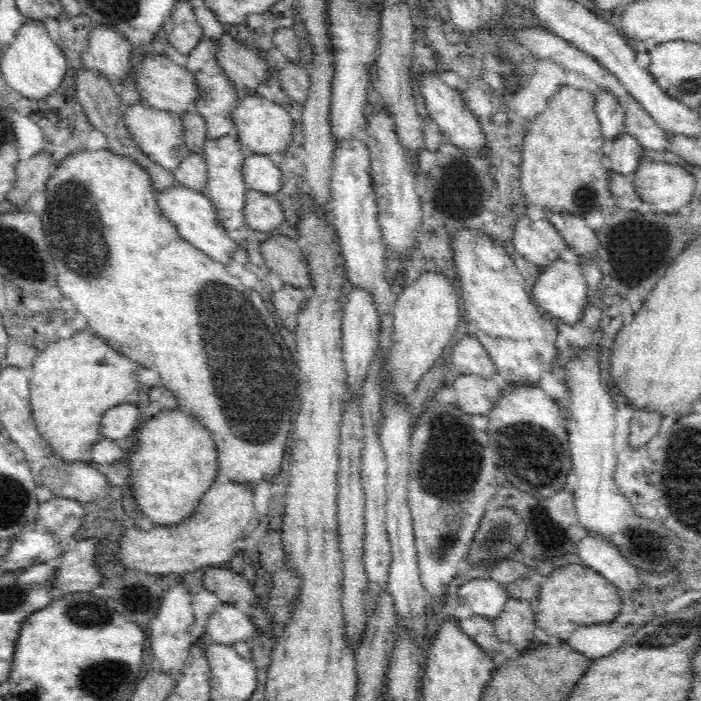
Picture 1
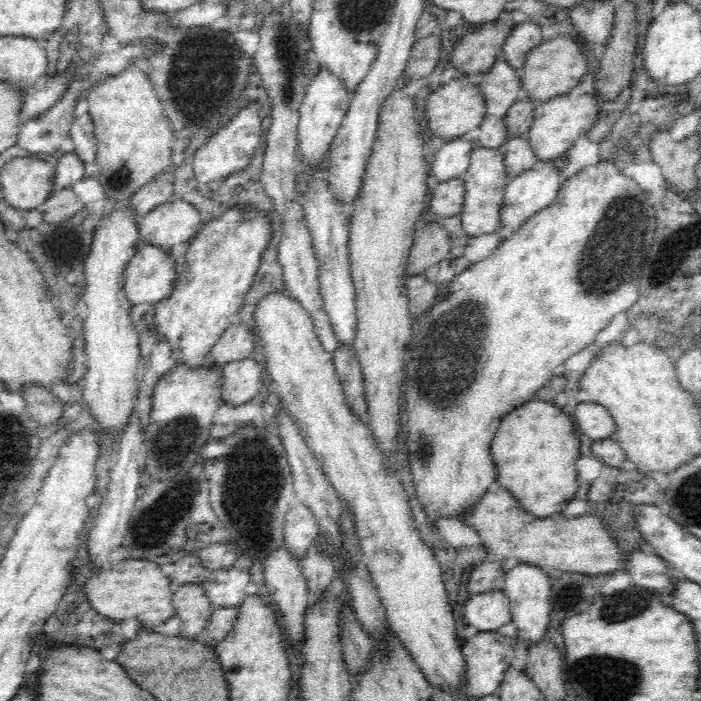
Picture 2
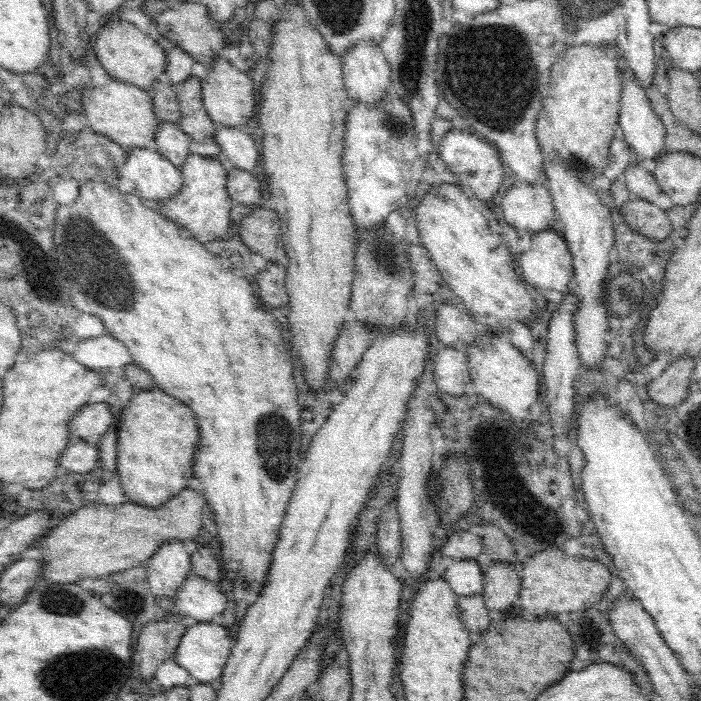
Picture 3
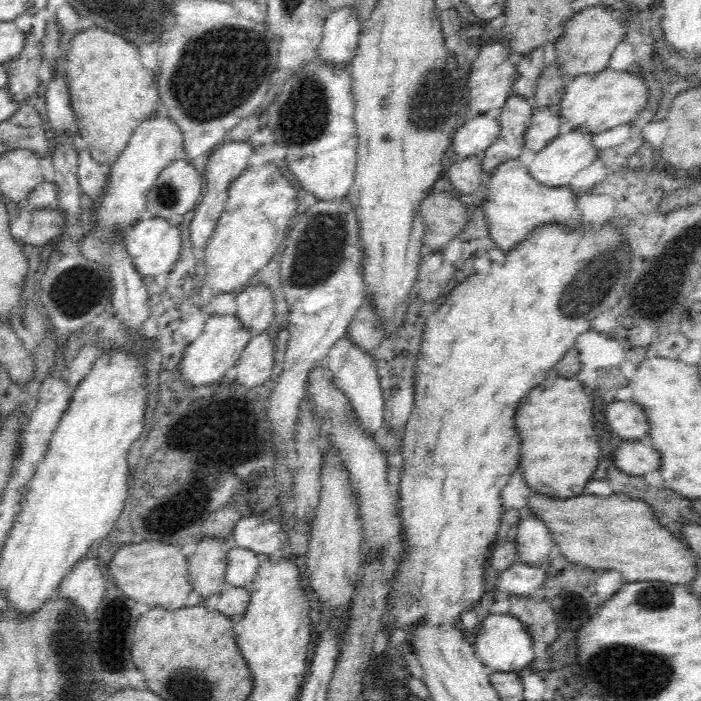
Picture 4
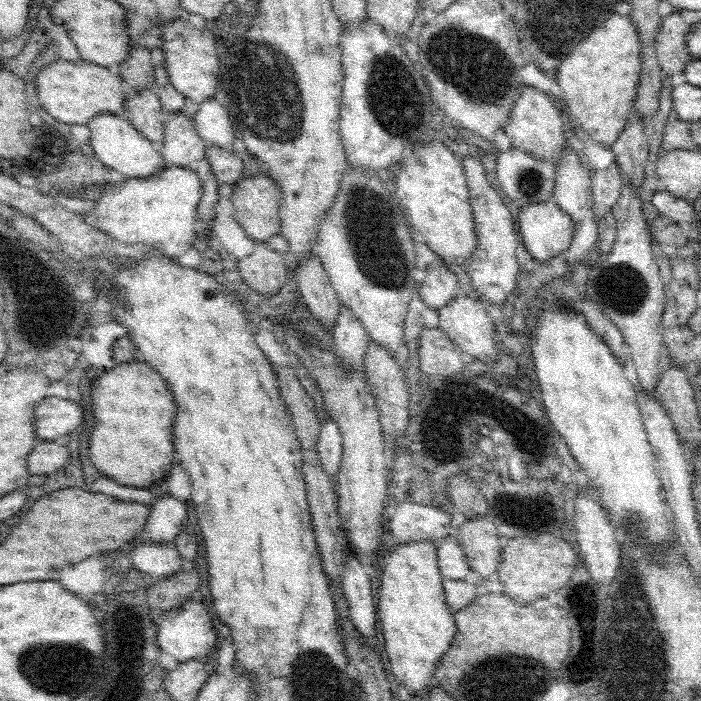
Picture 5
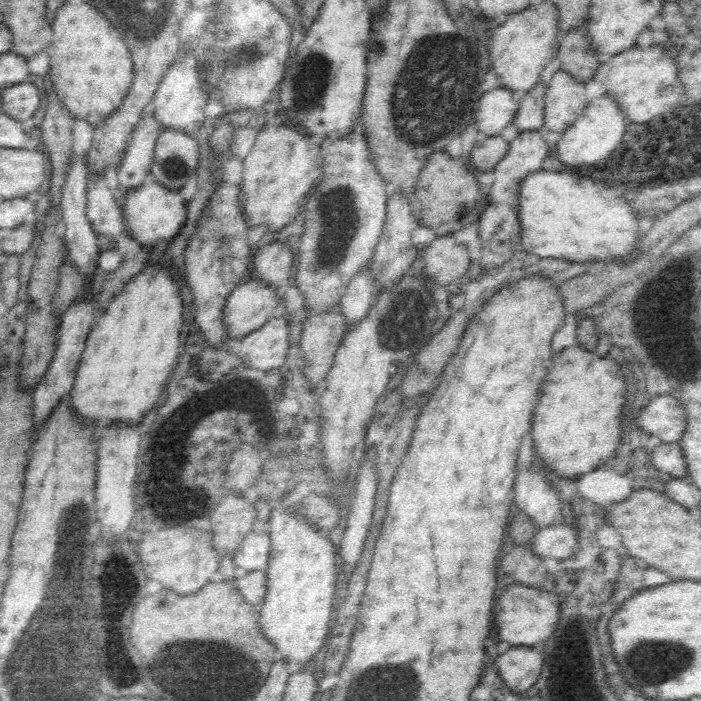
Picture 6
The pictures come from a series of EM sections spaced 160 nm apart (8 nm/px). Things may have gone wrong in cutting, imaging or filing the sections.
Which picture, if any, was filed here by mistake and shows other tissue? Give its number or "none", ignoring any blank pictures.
none

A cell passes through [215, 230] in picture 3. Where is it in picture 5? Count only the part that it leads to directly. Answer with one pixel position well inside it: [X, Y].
[160, 212]

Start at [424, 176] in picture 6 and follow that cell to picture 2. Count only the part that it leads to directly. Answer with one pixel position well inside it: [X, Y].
[430, 246]

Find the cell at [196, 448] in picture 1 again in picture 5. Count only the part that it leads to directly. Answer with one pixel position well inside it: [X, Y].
[131, 444]

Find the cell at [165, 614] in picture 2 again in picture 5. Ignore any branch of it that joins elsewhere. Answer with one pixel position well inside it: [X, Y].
[530, 568]

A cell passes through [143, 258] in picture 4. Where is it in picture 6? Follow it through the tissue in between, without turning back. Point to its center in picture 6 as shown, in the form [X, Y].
[153, 215]

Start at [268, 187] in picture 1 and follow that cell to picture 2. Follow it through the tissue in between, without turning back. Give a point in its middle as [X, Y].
[452, 160]

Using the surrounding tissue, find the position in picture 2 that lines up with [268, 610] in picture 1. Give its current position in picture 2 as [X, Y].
[432, 610]

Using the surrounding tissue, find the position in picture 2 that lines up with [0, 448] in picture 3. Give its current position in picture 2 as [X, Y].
[700, 448]

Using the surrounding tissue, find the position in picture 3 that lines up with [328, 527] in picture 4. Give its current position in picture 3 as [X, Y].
[372, 527]

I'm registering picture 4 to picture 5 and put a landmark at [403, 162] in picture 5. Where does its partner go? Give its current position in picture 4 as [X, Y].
[297, 162]

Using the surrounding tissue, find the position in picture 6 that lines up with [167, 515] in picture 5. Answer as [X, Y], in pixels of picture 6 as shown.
[533, 515]

